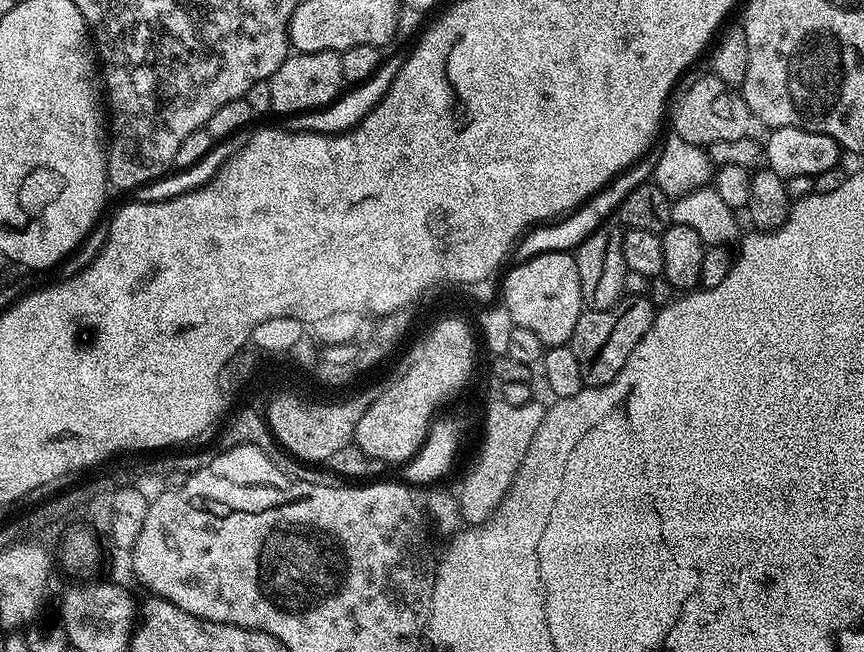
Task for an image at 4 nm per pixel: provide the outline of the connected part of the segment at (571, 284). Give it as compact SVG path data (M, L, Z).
M571 251L542 253L530 260L519 261L515 266L517 268L510 269L508 277L504 280L504 297L502 297L504 308L510 310L513 325L538 334L544 346L568 344L574 334L574 326L578 326L578 318L586 308L575 255Z

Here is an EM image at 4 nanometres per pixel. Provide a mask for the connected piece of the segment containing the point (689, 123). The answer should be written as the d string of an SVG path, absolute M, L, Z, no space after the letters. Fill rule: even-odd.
M711 74L700 76L680 97L678 96L670 104L670 128L686 142L709 146L716 142L742 139L752 132L752 111L746 106L743 95L733 85L722 82L722 78Z

